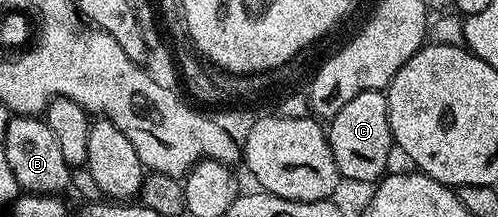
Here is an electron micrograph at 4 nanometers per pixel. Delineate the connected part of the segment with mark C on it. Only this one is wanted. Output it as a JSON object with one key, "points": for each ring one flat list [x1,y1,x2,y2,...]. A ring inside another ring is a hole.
{"points":[[364,92,359,94,359,98,351,98,351,102,347,102,347,106,343,106,343,110,328,121,327,135,335,166,344,179,346,176,349,180,369,185,380,181,390,167,389,155,395,152,386,93]]}

